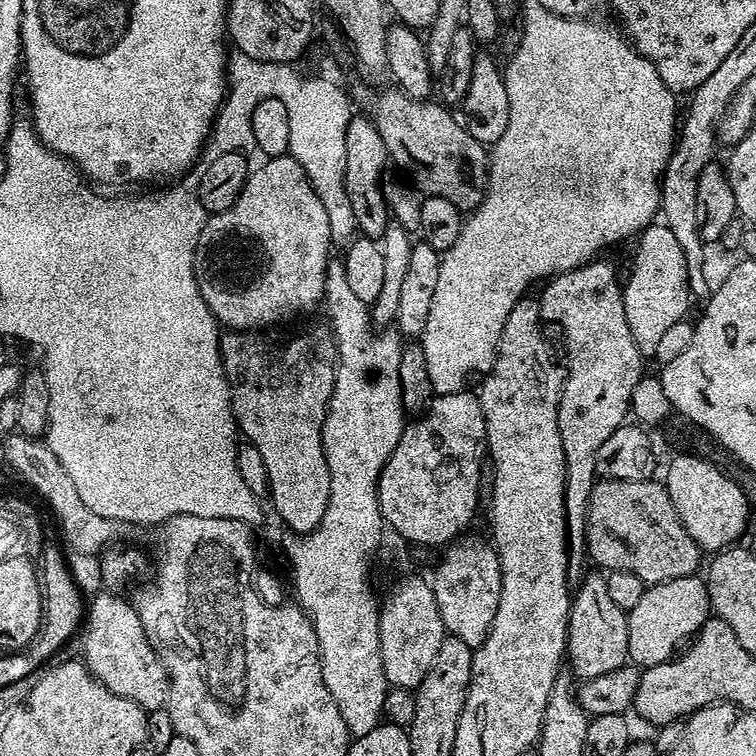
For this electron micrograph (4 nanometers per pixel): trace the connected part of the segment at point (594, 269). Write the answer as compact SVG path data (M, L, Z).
M593 258L569 272L561 272L559 276L551 277L543 288L544 293L538 296L541 317L560 324L564 331L564 348L568 351L564 388L560 392L558 406L558 430L562 434L568 471L568 485L564 491L564 505L568 511L568 547L573 553L583 553L586 548L584 531L588 521L588 499L598 479L596 455L598 450L602 450L602 442L606 442L606 438L610 438L610 434L629 419L634 386L638 386L641 376L645 375L646 360L640 355L634 334L630 334L630 325L626 322L621 277L616 277L615 270L604 258Z

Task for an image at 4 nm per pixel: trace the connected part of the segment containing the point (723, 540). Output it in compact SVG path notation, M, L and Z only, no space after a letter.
M676 454L668 464L666 487L674 510L686 526L686 534L708 554L715 554L723 548L731 548L748 528L750 505L743 488L735 479L731 480L713 461L695 454Z

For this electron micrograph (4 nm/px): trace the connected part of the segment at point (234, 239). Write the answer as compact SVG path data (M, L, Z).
M285 154L273 156L263 161L261 168L253 167L248 173L248 181L236 196L236 200L226 210L213 212L205 219L202 234L198 238L196 247L196 281L198 290L212 311L213 316L228 330L264 330L267 324L280 324L283 320L292 320L303 312L311 310L315 304L319 305L324 299L324 283L326 282L326 266L334 245L330 238L330 218L326 218L326 210L322 210L322 202L318 202L318 194L314 194L314 186L310 182L308 172L303 163L295 155Z

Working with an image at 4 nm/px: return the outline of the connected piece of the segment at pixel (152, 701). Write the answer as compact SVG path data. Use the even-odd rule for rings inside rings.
M103 591L90 600L86 608L86 619L82 624L83 664L106 690L134 702L145 713L165 707L168 703L168 671L146 638L135 603L128 601L127 604L115 591Z

